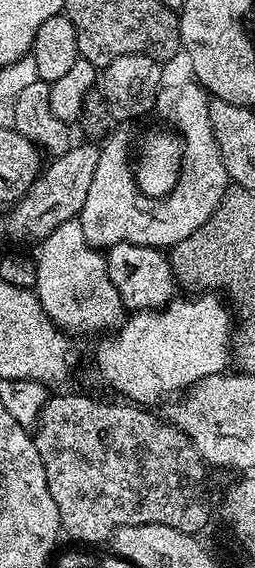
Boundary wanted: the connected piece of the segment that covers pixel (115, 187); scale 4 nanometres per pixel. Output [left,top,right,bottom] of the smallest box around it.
[77,84,231,251]

